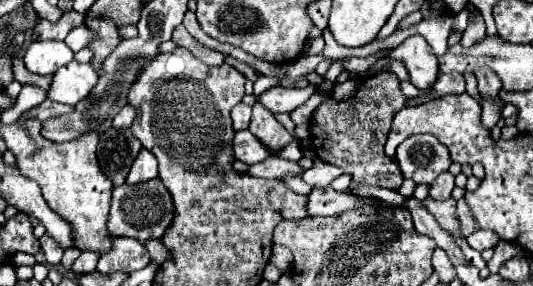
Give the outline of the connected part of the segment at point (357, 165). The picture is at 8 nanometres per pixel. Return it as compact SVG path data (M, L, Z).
M379 71L377 75L363 77L351 99L347 101L327 99L313 111L309 123L311 149L321 161L337 165L343 169L343 173L349 173L353 177L351 189L355 189L361 183L371 187L399 189L403 183L403 173L399 171L399 163L391 159L383 151L383 147L395 113L405 105L407 97L403 95L395 73Z

